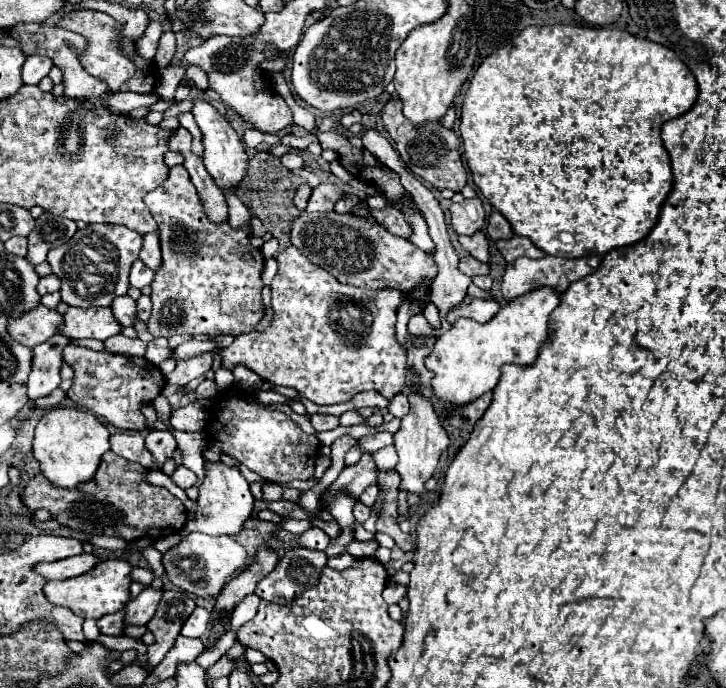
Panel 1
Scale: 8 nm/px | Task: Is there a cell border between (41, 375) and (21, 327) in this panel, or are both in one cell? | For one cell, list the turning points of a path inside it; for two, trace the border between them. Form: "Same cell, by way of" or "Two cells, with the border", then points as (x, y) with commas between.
Two cells, with the border (32, 349), (34, 349), (37, 345), (43, 344), (45, 341), (48, 341), (50, 338), (52, 338), (52, 336), (55, 336), (59, 333)

